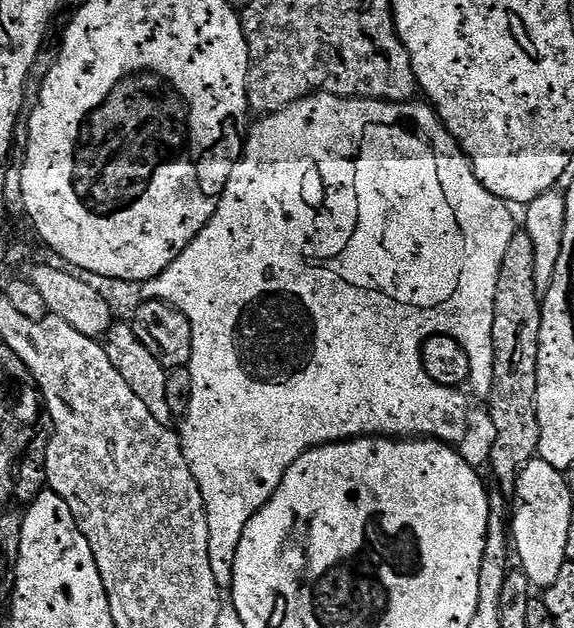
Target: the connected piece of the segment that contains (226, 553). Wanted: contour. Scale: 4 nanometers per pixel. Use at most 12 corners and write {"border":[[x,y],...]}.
{"border":[[430,103],[260,115],[143,296],[209,566],[303,452],[465,438],[517,231]]}

